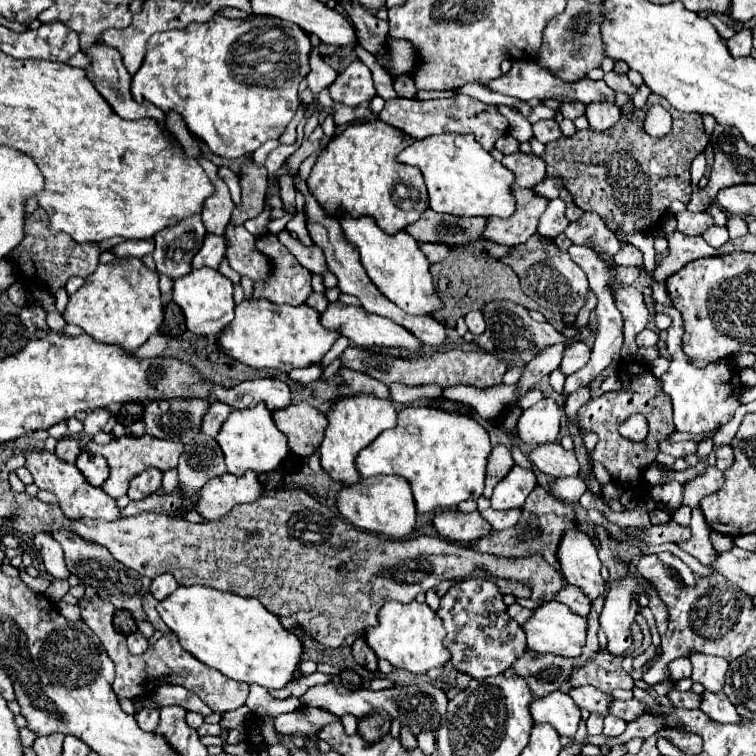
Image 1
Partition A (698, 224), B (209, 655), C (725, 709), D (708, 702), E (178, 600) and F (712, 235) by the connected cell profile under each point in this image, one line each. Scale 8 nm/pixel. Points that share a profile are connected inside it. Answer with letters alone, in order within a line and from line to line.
A
B E
C D
F

